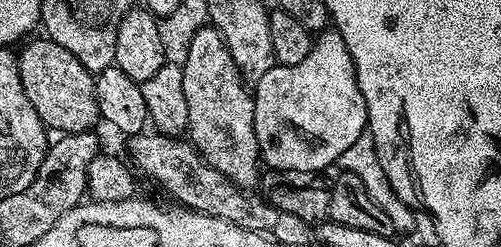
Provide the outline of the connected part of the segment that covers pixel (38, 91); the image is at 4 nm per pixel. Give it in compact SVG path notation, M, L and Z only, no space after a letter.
M29 37L16 54L18 76L22 76L26 100L34 104L34 112L38 112L49 131L60 130L56 132L66 135L92 130L95 122L101 121L93 71L84 67L74 52L66 52L66 48L62 48L62 44L53 38L36 37Z

